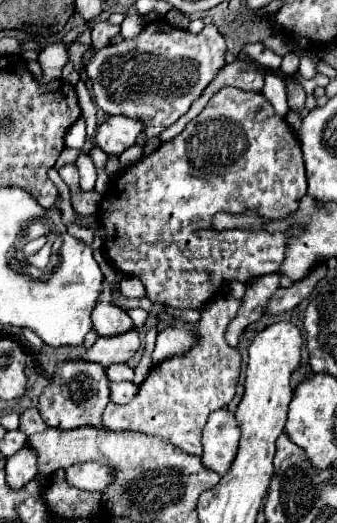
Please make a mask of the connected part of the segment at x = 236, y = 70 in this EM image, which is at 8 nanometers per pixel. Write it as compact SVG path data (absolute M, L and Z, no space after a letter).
M233 61L233 63L225 65L217 73L217 77L203 89L201 97L192 103L187 113L181 117L181 121L175 121L169 129L165 129L161 133L161 141L169 141L169 139L173 139L173 135L179 135L185 129L185 125L206 107L213 97L213 93L217 93L221 87L227 87L227 85L233 85L233 87L239 87L245 91L261 91L263 71L257 65L253 65L251 61Z

